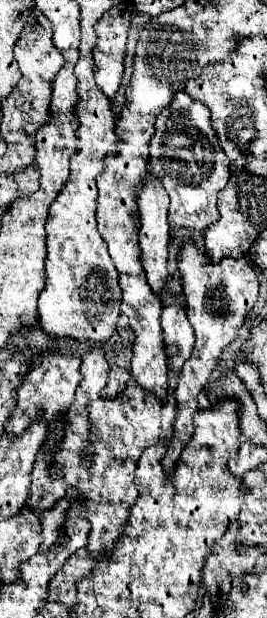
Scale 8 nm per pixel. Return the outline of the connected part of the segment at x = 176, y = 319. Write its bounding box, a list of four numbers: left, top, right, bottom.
[161,302,195,372]

